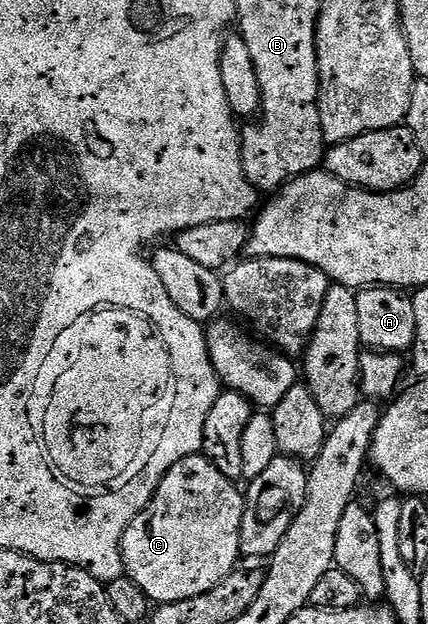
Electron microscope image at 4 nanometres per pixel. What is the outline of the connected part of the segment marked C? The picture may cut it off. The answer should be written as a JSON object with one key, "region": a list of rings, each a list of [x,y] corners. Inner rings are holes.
{"region":[[[203,455],[187,457],[174,463],[174,467],[170,467],[170,471],[160,480],[150,503],[132,520],[130,527],[126,527],[126,535],[120,544],[120,550],[124,556],[125,574],[129,581],[132,581],[148,596],[149,602],[165,605],[166,603],[178,603],[182,599],[194,599],[194,595],[206,595],[206,591],[210,591],[210,587],[218,587],[218,583],[222,583],[222,579],[226,579],[226,575],[230,575],[233,569],[237,568],[239,561],[236,560],[241,560],[242,557],[240,532],[242,531],[242,515],[244,514],[244,493],[236,488],[238,488],[237,482],[226,479],[226,475],[222,475],[222,471],[218,471],[218,467],[214,467],[214,463],[210,463]]]}

